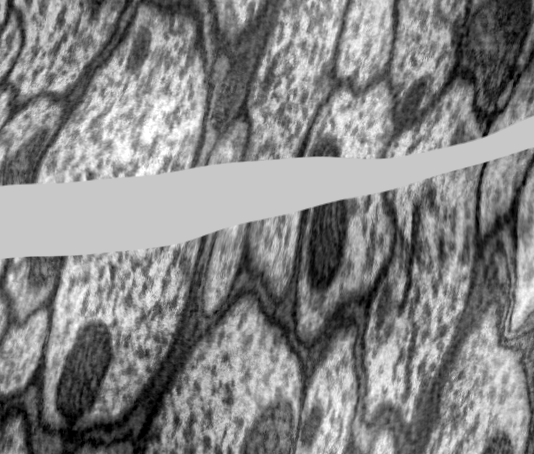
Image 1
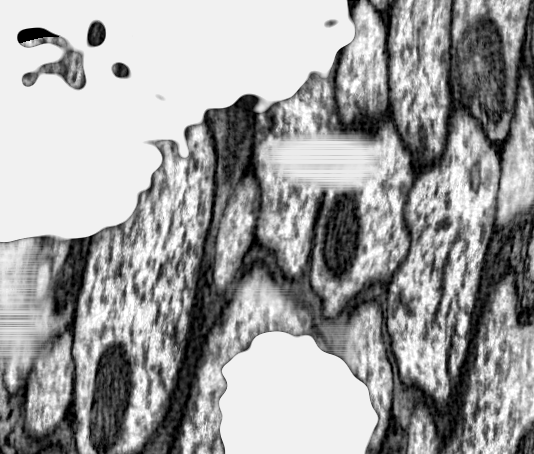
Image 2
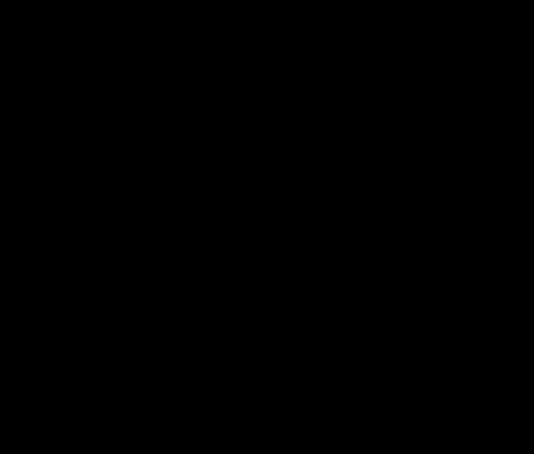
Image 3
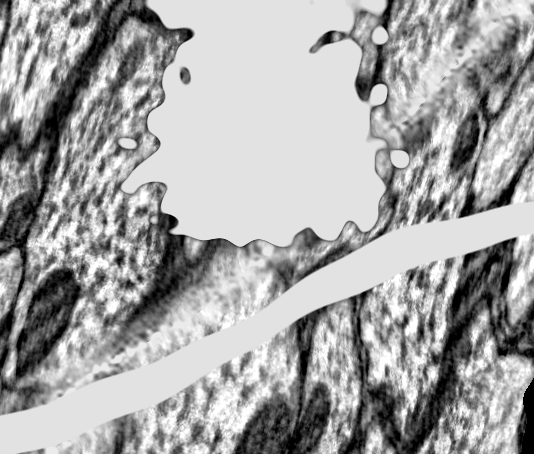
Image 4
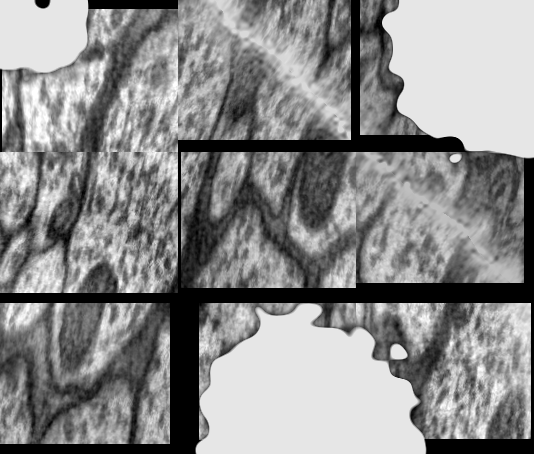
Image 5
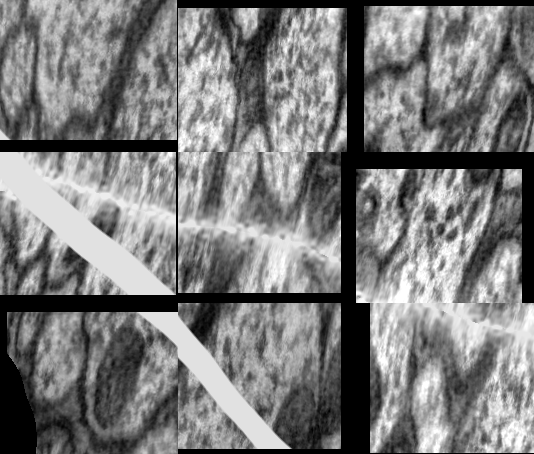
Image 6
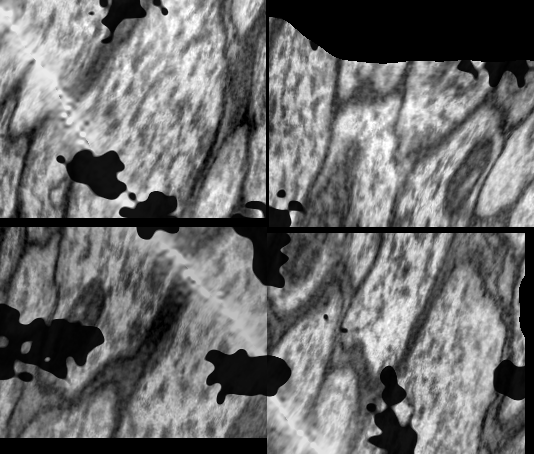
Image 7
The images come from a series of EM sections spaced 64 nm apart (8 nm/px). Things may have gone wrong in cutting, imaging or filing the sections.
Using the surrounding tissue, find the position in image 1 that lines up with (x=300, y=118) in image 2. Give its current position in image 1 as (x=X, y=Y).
(x=295, y=63)

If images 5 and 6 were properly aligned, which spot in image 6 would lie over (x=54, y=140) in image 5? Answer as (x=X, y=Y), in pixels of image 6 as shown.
(x=73, y=119)

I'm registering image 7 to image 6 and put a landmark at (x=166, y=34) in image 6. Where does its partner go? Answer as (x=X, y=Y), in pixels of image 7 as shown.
(x=152, y=45)

